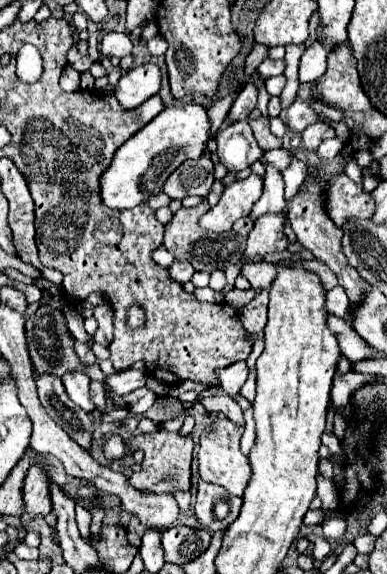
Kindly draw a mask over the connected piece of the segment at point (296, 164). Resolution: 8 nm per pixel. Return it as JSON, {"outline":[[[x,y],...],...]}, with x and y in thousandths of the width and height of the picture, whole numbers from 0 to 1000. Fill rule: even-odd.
{"outline":[[[760,270],[749,287],[729,300],[736,321],[736,348],[739,354],[749,352],[760,338],[770,333],[775,321],[793,307],[793,287],[770,279]]]}

